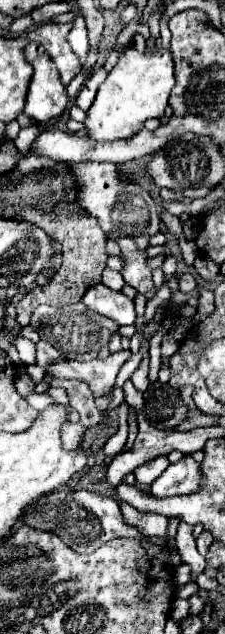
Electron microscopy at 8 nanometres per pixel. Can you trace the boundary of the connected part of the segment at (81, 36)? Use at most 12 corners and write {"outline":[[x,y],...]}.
{"outline":[[77,16],[68,42],[84,65],[89,50],[88,30]]}

